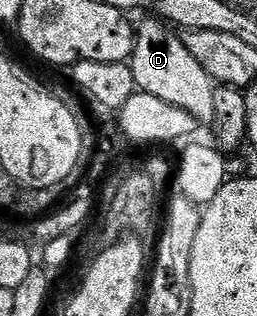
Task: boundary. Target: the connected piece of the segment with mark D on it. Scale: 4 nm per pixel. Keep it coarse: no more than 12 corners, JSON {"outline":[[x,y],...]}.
{"outline":[[156,17],[139,24],[130,60],[137,88],[216,118],[212,76]]}

